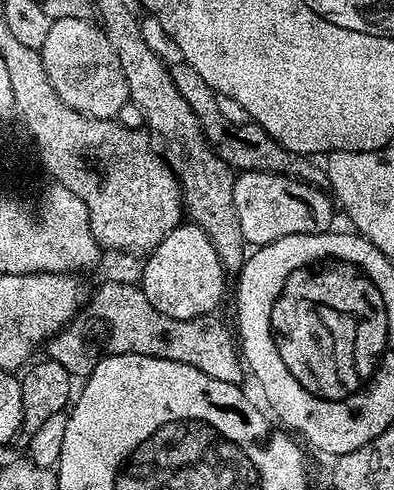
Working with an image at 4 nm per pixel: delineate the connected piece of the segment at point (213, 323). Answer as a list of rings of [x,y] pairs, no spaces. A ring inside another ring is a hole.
[[[105,281],[81,306],[81,310],[69,321],[68,325],[47,342],[47,357],[58,361],[72,375],[87,375],[93,370],[101,358],[119,353],[138,353],[159,359],[171,359],[175,363],[187,363],[203,375],[211,375],[211,379],[219,379],[223,383],[241,385],[247,377],[247,369],[239,354],[234,334],[216,316],[196,317],[195,319],[171,319],[171,315],[163,315],[163,311],[155,311],[147,299],[147,295],[136,284],[128,285],[125,281]]]

